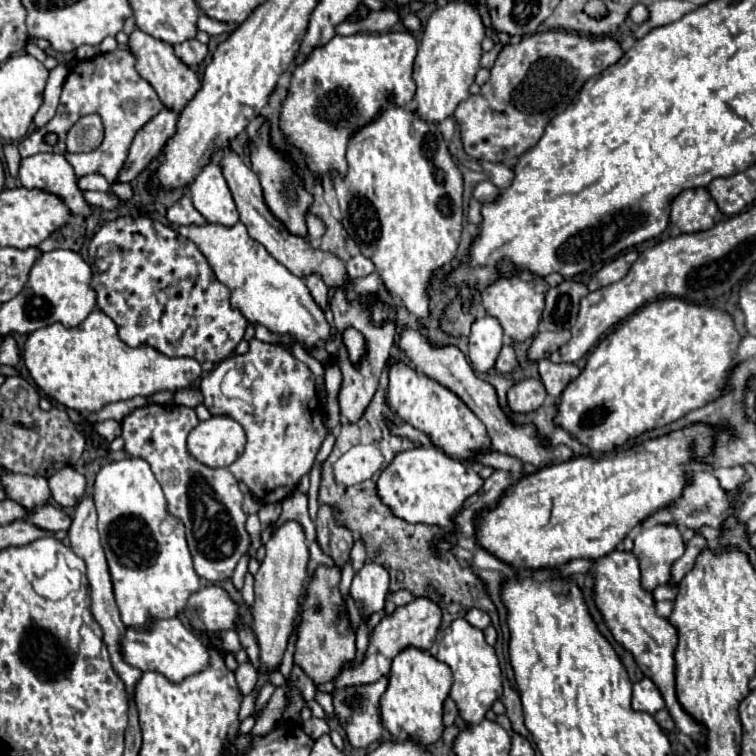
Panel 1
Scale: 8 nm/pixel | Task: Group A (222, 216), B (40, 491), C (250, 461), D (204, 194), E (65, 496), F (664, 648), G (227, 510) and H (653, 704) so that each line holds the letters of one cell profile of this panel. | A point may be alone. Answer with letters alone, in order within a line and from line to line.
A D
B
C
E
F
G
H

